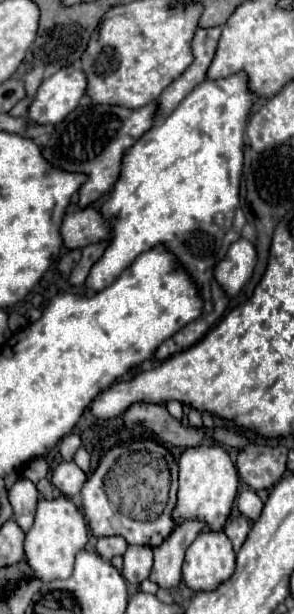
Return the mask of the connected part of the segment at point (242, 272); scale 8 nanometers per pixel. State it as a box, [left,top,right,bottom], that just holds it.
[215,237,257,297]

